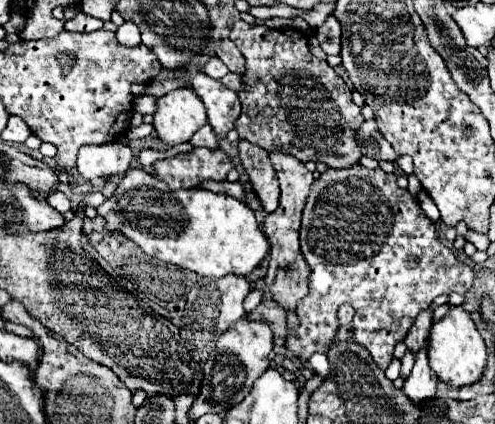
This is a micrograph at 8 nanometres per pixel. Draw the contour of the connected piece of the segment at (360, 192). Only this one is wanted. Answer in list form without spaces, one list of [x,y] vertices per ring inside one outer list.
[[[360,164],[344,170],[328,168],[320,174],[310,188],[300,228],[302,254],[310,266],[310,292],[298,302],[296,316],[300,326],[294,332],[288,332],[286,350],[300,362],[308,362],[314,352],[328,354],[340,326],[336,312],[344,302],[348,302],[354,308],[354,342],[370,352],[380,370],[386,370],[394,358],[394,346],[406,338],[418,312],[428,308],[440,294],[466,294],[472,286],[474,272],[440,242],[436,230],[436,224],[426,218],[410,192],[396,186],[396,174],[386,174],[380,168],[368,170]]]

